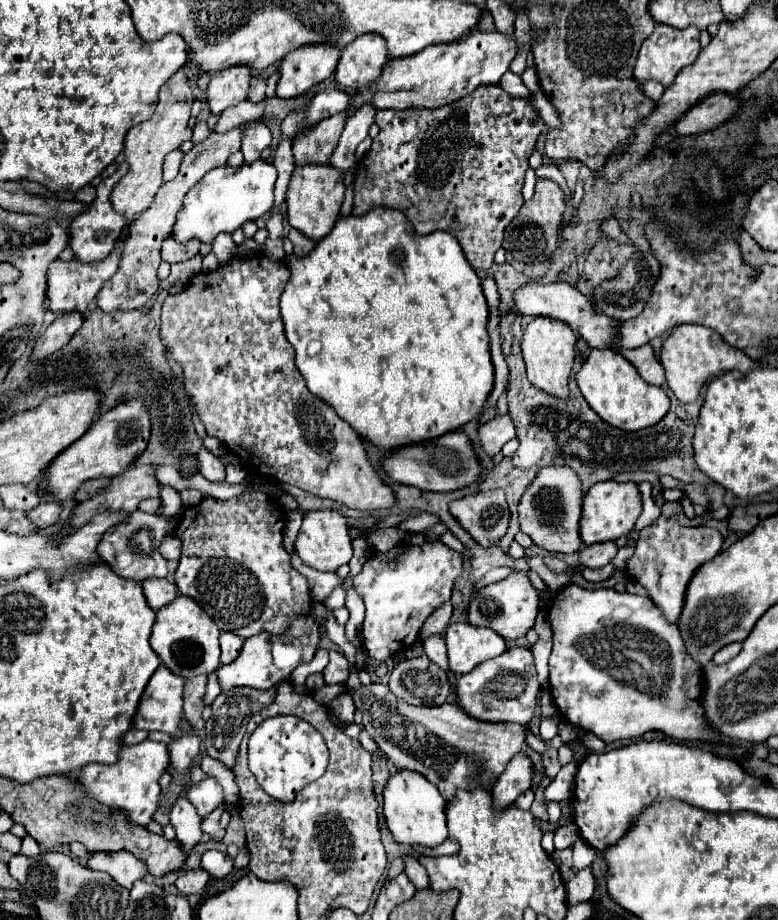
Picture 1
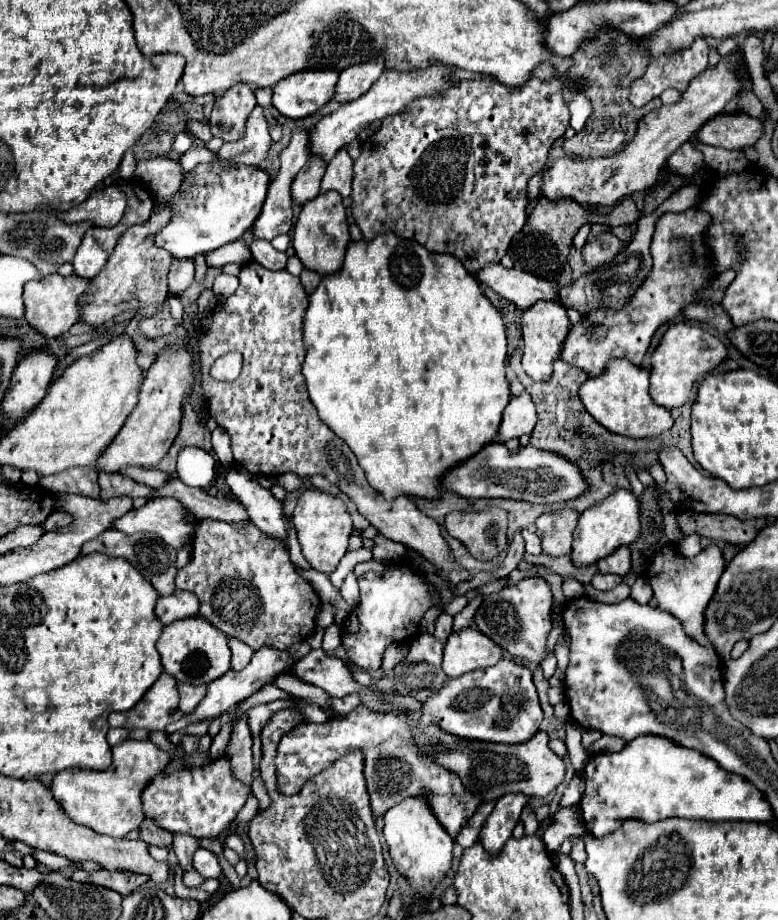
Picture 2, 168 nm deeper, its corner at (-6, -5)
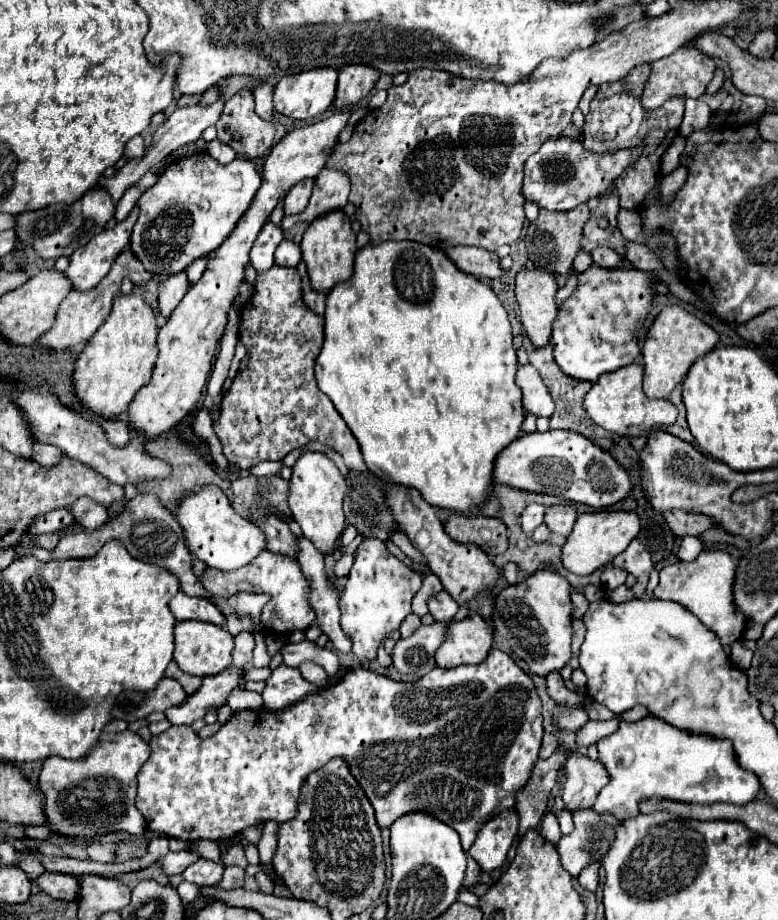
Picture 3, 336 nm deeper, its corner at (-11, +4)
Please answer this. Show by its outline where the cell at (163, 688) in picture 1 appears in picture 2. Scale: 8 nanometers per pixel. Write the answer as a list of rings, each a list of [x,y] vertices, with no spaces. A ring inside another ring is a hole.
[[[162,673],[160,679],[146,691],[144,699],[136,703],[130,711],[110,715],[110,727],[124,727],[124,729],[148,729],[148,731],[162,731],[166,725],[178,721],[182,717],[178,709],[178,683],[172,675]]]

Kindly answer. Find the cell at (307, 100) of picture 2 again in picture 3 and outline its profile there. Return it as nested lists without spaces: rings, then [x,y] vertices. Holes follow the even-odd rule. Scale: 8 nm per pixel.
[[[307,70],[275,84],[275,110],[295,120],[321,116],[335,98],[337,70]]]

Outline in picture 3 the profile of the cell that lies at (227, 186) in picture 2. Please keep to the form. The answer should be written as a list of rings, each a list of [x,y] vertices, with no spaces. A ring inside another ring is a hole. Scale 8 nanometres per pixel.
[[[207,152],[177,158],[177,160],[169,162],[165,172],[155,182],[155,186],[145,190],[141,194],[141,198],[137,200],[139,218],[133,226],[133,232],[129,238],[129,248],[135,254],[135,258],[145,266],[147,272],[163,274],[163,276],[179,274],[179,272],[187,270],[187,266],[191,262],[195,262],[203,256],[209,256],[213,250],[217,250],[217,246],[221,246],[221,242],[229,236],[229,232],[235,228],[239,218],[249,208],[259,186],[261,186],[261,174],[255,168],[255,164],[247,158],[235,158],[229,164],[219,164]]]

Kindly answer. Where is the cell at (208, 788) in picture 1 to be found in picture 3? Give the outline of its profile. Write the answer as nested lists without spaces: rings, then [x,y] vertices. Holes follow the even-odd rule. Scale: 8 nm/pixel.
[[[491,650],[487,654],[487,658],[481,664],[475,666],[459,666],[459,668],[435,668],[431,672],[427,672],[423,678],[415,680],[415,682],[397,682],[391,680],[383,674],[377,674],[373,670],[367,670],[363,666],[351,666],[345,676],[333,684],[327,686],[319,692],[313,692],[309,696],[305,696],[303,700],[299,700],[297,704],[291,704],[283,710],[267,710],[267,708],[251,708],[251,710],[237,710],[233,712],[233,716],[229,718],[229,722],[225,722],[221,726],[221,730],[209,738],[199,738],[197,732],[191,726],[171,726],[169,730],[165,730],[159,736],[151,736],[149,746],[151,746],[151,756],[145,762],[145,766],[139,770],[139,790],[137,790],[137,808],[145,818],[147,830],[159,834],[159,836],[167,836],[167,838],[179,838],[185,842],[197,842],[197,840],[225,840],[231,838],[235,834],[241,834],[243,830],[257,826],[261,822],[267,820],[275,820],[277,824],[287,822],[289,818],[295,816],[297,812],[297,800],[299,800],[299,790],[301,784],[305,782],[305,778],[319,770],[321,766],[325,766],[331,758],[339,756],[347,762],[353,778],[361,784],[361,788],[365,790],[365,796],[369,798],[369,802],[375,808],[375,816],[377,816],[377,824],[379,828],[389,828],[397,818],[411,814],[411,812],[425,812],[441,822],[445,822],[447,826],[451,826],[459,836],[461,836],[461,846],[463,850],[469,850],[469,846],[473,844],[477,832],[481,830],[481,826],[491,820],[501,808],[503,810],[511,810],[515,808],[515,796],[517,792],[527,784],[531,770],[537,762],[537,754],[539,754],[539,746],[541,746],[541,738],[543,738],[543,716],[541,716],[541,700],[535,692],[535,684],[533,680],[511,660],[509,654],[501,652],[501,650]],[[499,696],[499,702],[493,706],[493,700]]]

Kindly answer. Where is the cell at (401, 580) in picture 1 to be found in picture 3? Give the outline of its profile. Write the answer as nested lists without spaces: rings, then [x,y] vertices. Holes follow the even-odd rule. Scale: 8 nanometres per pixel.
[[[369,540],[363,542],[355,552],[355,564],[347,576],[345,590],[339,598],[341,626],[353,640],[353,654],[365,660],[377,658],[377,648],[391,630],[411,614],[411,600],[421,588],[423,574],[409,570],[399,558],[395,558],[383,542]]]

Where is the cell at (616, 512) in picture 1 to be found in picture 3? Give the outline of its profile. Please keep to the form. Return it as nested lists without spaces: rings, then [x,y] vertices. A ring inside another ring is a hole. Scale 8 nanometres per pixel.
[[[595,512],[579,514],[573,532],[567,536],[567,542],[561,550],[561,564],[579,576],[593,574],[597,568],[609,564],[617,554],[621,554],[631,540],[639,534],[639,518],[633,512]]]

